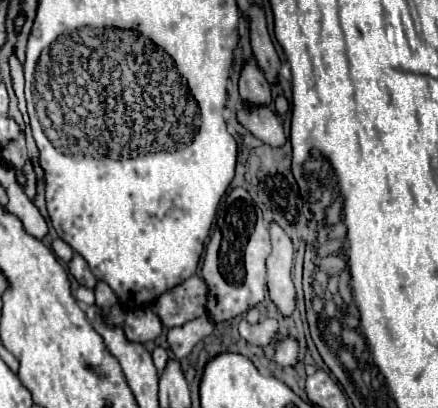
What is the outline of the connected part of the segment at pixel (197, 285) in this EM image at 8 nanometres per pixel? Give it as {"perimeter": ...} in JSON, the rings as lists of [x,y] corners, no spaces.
{"perimeter":[[[191,276],[179,286],[163,292],[155,302],[153,310],[163,318],[163,326],[173,328],[191,322],[205,314],[207,286],[199,276]]]}

